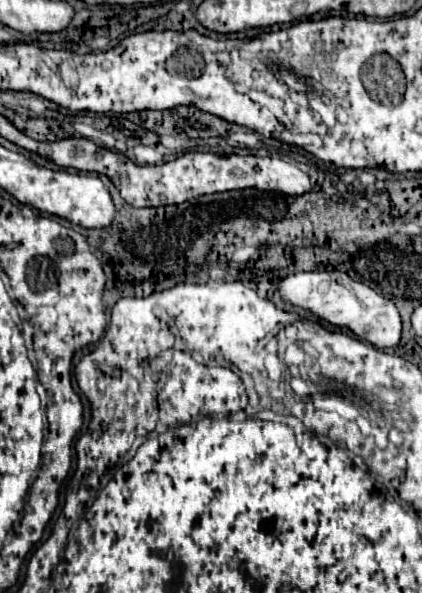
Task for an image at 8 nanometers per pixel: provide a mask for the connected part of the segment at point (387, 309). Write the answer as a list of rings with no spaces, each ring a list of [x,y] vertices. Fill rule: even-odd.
[[[322,269],[288,275],[286,279],[280,281],[280,293],[292,305],[304,307],[322,321],[328,321],[332,325],[348,327],[352,333],[372,343],[374,347],[386,349],[386,347],[396,347],[400,343],[402,319],[396,305],[384,295],[378,295],[372,287],[354,281],[348,273]]]

